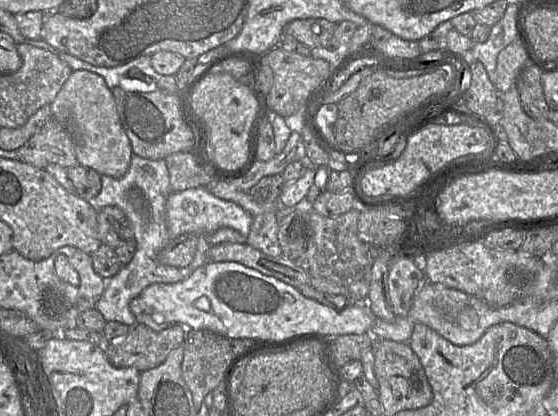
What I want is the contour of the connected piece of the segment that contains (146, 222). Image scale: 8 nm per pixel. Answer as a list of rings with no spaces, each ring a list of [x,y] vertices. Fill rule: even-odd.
[[[132,154],[129,167],[122,177],[101,175],[101,190],[88,202],[98,212],[105,206],[120,208],[133,226],[136,241],[134,257],[128,264],[122,265],[115,276],[105,281],[104,293],[95,305],[95,309],[103,315],[106,322],[116,321],[129,327],[135,326],[137,320],[129,308],[132,299],[139,297],[142,290],[153,283],[176,283],[186,276],[184,269],[162,265],[156,261],[157,253],[170,242],[166,224],[166,201],[172,192],[165,159],[151,160]],[[132,188],[142,191],[142,208],[135,208],[128,201],[128,192]]]

